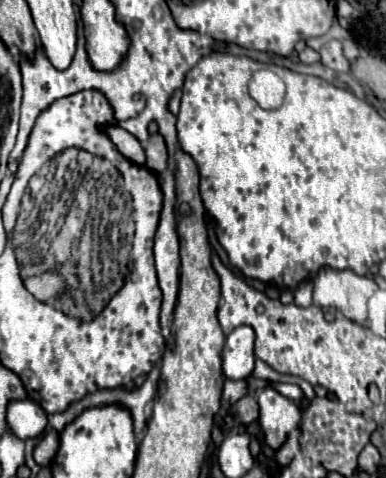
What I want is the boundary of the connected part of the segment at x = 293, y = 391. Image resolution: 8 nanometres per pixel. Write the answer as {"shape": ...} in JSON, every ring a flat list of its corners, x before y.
{"shape":[[276,383,274,387,276,387,280,393,284,393,286,397,290,397,292,401,296,401,296,403,298,403,298,401,300,401,300,403,304,401,304,393,302,393,302,389,300,389,298,385,288,385,288,383,282,385,282,383]]}

